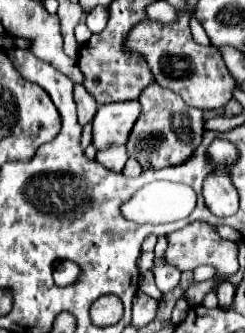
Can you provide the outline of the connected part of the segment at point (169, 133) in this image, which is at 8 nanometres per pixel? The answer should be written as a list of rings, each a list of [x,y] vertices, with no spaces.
[[[149,83],[149,87],[143,89],[139,103],[141,115],[137,119],[137,125],[133,125],[133,131],[127,141],[129,157],[137,159],[143,171],[149,171],[149,167],[161,169],[185,163],[185,159],[189,159],[189,155],[193,155],[193,151],[203,141],[205,133],[203,111],[185,105],[185,101],[179,95],[159,87],[157,83]]]

